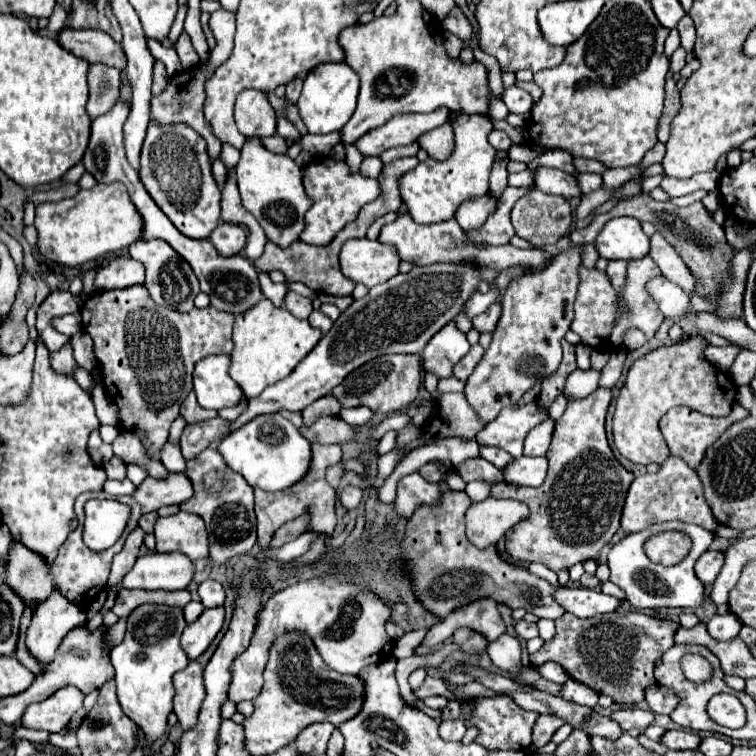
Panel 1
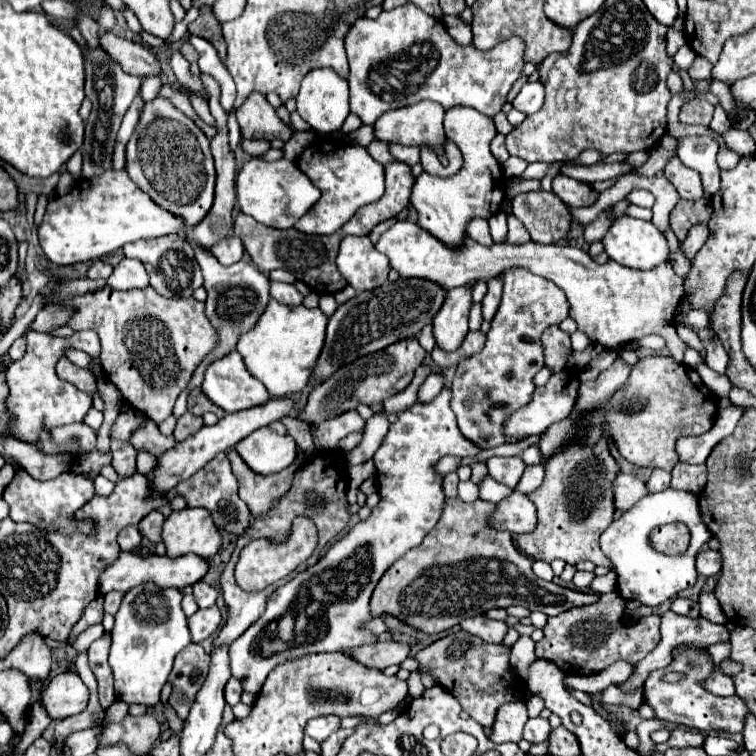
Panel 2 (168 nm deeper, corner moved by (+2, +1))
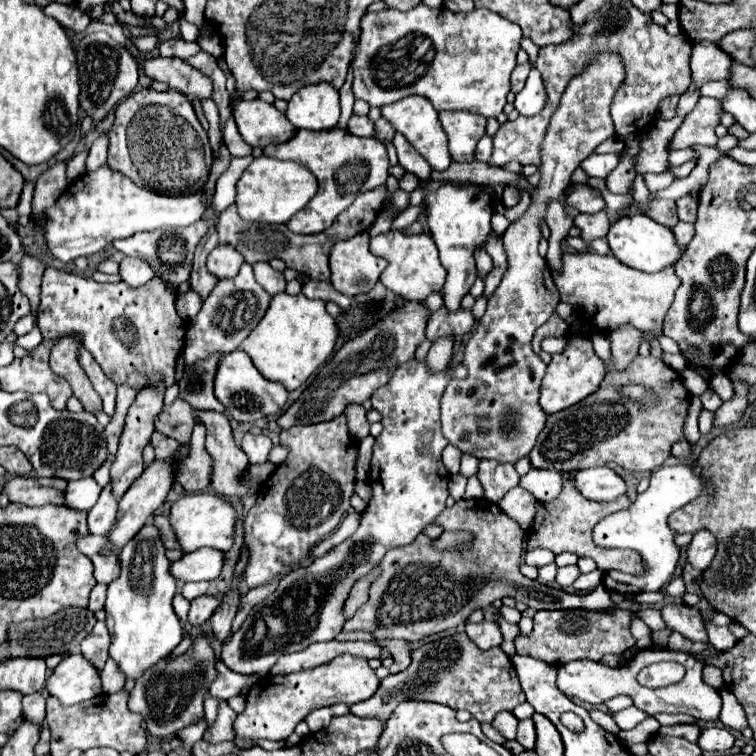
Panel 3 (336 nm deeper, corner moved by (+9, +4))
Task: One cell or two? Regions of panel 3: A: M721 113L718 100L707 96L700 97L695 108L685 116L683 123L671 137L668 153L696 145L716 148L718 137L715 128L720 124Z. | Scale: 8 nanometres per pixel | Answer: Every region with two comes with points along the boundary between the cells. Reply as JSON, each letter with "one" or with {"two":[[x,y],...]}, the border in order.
{"A":"one"}

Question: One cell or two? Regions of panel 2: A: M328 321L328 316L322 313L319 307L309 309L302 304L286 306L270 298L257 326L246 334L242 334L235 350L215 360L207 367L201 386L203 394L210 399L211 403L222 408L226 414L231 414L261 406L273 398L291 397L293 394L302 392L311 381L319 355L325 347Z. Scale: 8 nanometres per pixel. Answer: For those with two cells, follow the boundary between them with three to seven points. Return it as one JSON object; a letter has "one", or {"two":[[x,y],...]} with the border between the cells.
{"A":{"two":[[235,349],[243,359],[245,367],[265,386],[272,398]]}}

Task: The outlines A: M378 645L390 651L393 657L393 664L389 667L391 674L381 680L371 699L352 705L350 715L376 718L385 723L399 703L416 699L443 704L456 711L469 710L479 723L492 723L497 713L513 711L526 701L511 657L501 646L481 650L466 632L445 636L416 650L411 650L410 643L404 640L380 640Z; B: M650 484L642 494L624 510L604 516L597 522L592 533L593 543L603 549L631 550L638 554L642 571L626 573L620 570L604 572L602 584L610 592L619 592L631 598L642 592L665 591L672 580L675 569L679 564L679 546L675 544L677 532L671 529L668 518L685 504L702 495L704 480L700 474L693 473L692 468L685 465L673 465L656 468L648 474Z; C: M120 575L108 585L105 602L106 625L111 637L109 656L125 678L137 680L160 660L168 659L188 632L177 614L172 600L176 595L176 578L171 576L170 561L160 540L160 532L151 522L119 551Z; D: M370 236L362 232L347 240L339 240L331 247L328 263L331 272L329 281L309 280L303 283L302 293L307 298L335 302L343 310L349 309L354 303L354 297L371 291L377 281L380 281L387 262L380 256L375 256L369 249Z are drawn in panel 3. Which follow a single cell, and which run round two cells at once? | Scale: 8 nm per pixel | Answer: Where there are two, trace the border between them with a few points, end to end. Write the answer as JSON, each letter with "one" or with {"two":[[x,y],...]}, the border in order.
{"A":{"two":[[412,650],[410,652],[409,665],[402,671],[391,674]]},"B":"one","C":"one","D":{"two":[[329,281],[338,291],[352,298]]}}

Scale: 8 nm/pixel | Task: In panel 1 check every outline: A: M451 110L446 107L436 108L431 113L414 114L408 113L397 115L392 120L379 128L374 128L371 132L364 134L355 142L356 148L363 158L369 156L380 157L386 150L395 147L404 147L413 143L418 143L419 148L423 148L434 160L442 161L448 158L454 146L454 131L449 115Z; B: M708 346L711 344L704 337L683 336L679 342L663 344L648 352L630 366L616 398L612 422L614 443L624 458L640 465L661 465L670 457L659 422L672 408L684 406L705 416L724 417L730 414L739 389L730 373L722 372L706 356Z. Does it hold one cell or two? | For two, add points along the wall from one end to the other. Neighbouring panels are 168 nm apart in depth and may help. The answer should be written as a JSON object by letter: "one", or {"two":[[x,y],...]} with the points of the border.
{"A":{"two":[[449,120],[422,133],[417,138],[417,142]]},"B":"one"}

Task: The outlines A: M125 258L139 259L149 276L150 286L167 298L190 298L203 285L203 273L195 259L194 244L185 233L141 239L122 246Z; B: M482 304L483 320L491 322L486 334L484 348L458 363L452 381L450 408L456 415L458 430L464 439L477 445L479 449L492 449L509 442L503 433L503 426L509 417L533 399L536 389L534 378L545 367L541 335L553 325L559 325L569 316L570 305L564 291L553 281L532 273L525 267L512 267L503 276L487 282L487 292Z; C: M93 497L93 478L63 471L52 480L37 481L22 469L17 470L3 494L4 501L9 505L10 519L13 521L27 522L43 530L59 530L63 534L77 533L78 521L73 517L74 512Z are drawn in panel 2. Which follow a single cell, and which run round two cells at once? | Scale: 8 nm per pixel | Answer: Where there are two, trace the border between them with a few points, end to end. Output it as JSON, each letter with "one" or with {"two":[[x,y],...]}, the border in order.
{"A":"one","B":{"two":[[503,276],[500,301],[491,321]]},"C":"one"}

